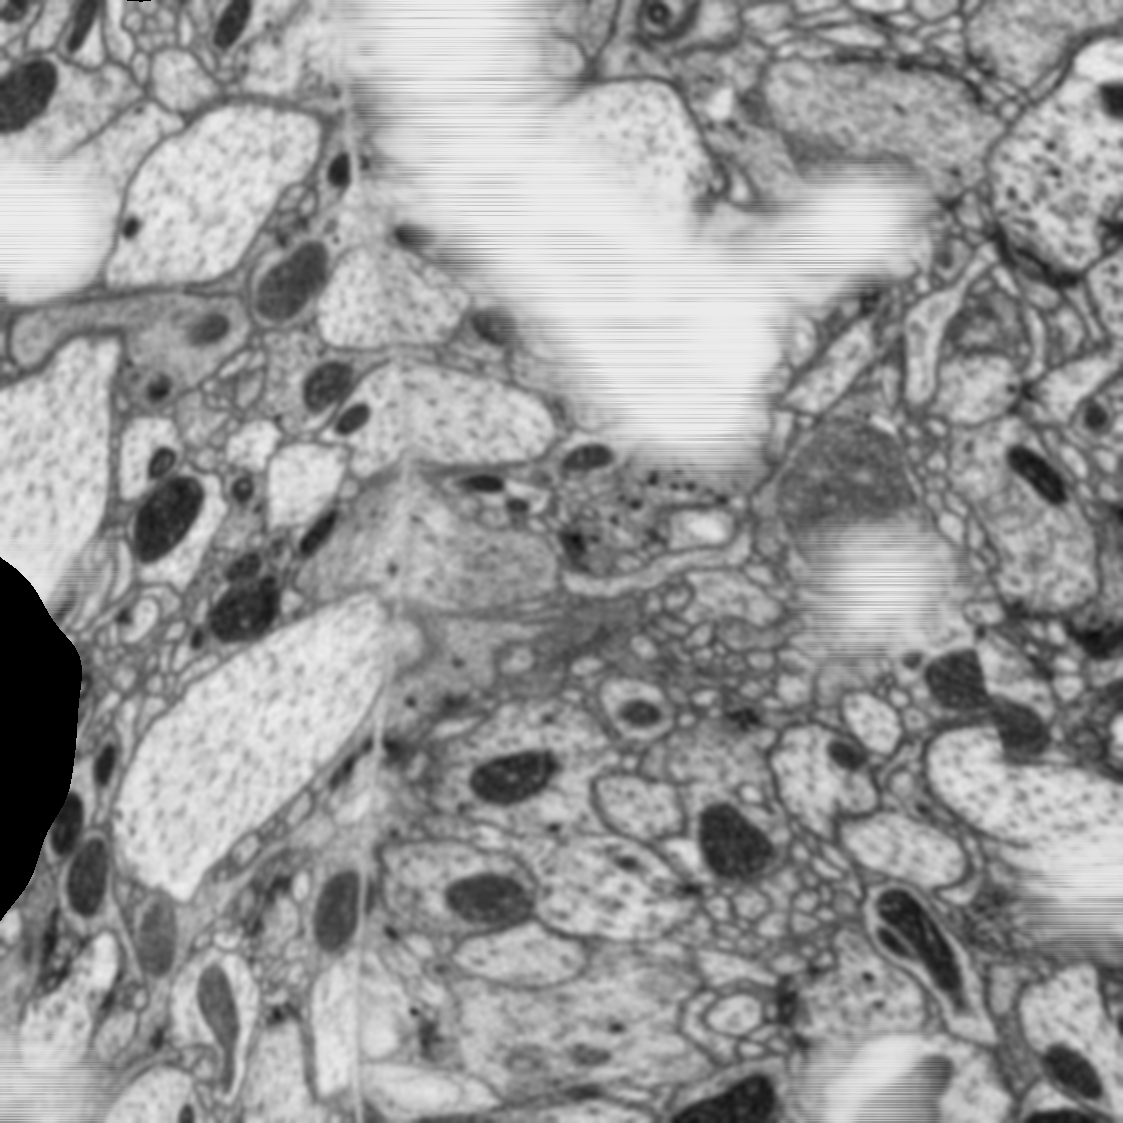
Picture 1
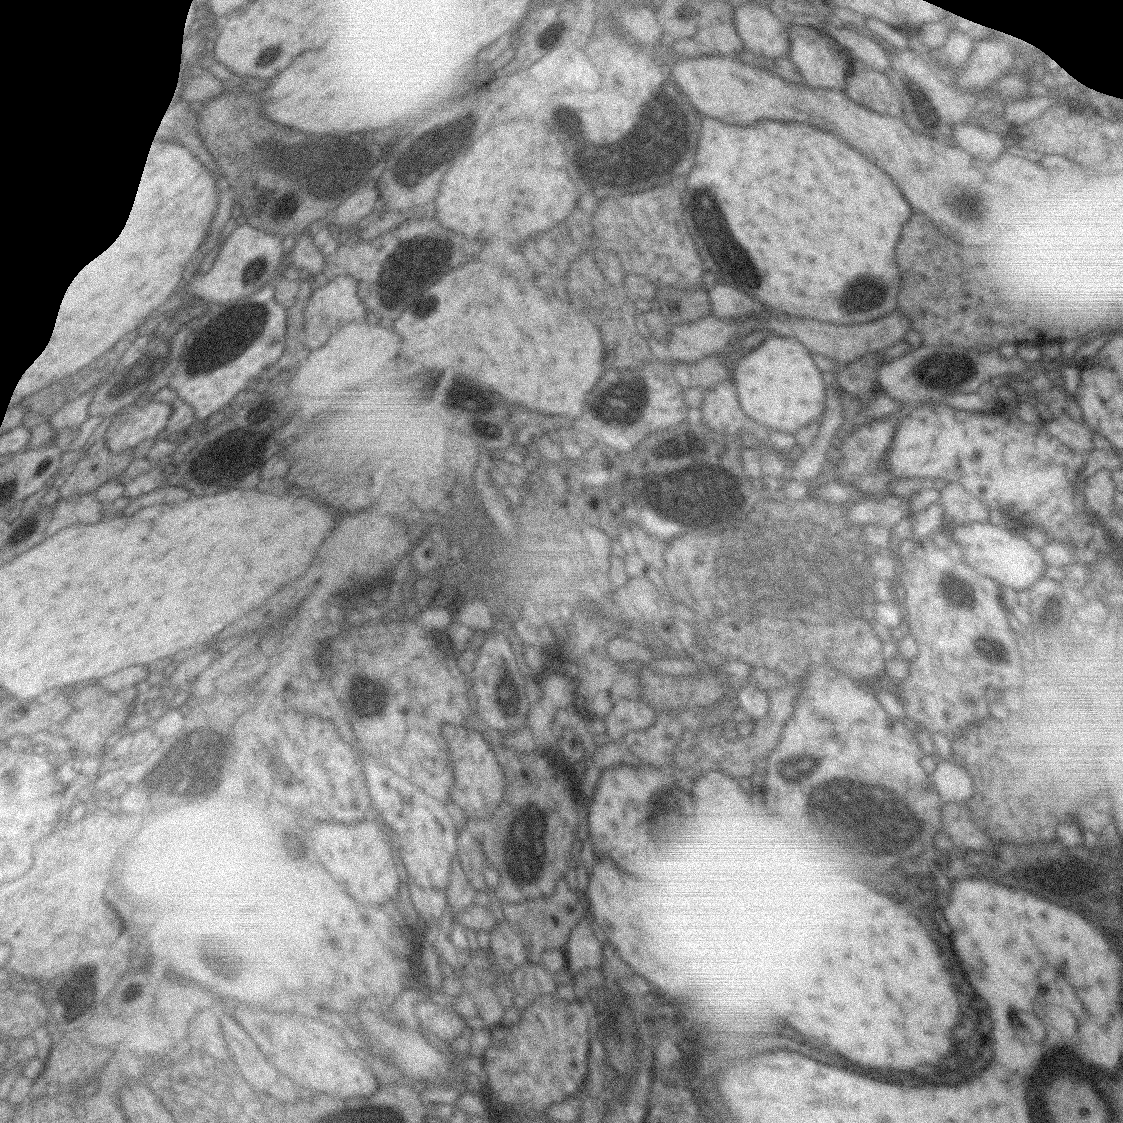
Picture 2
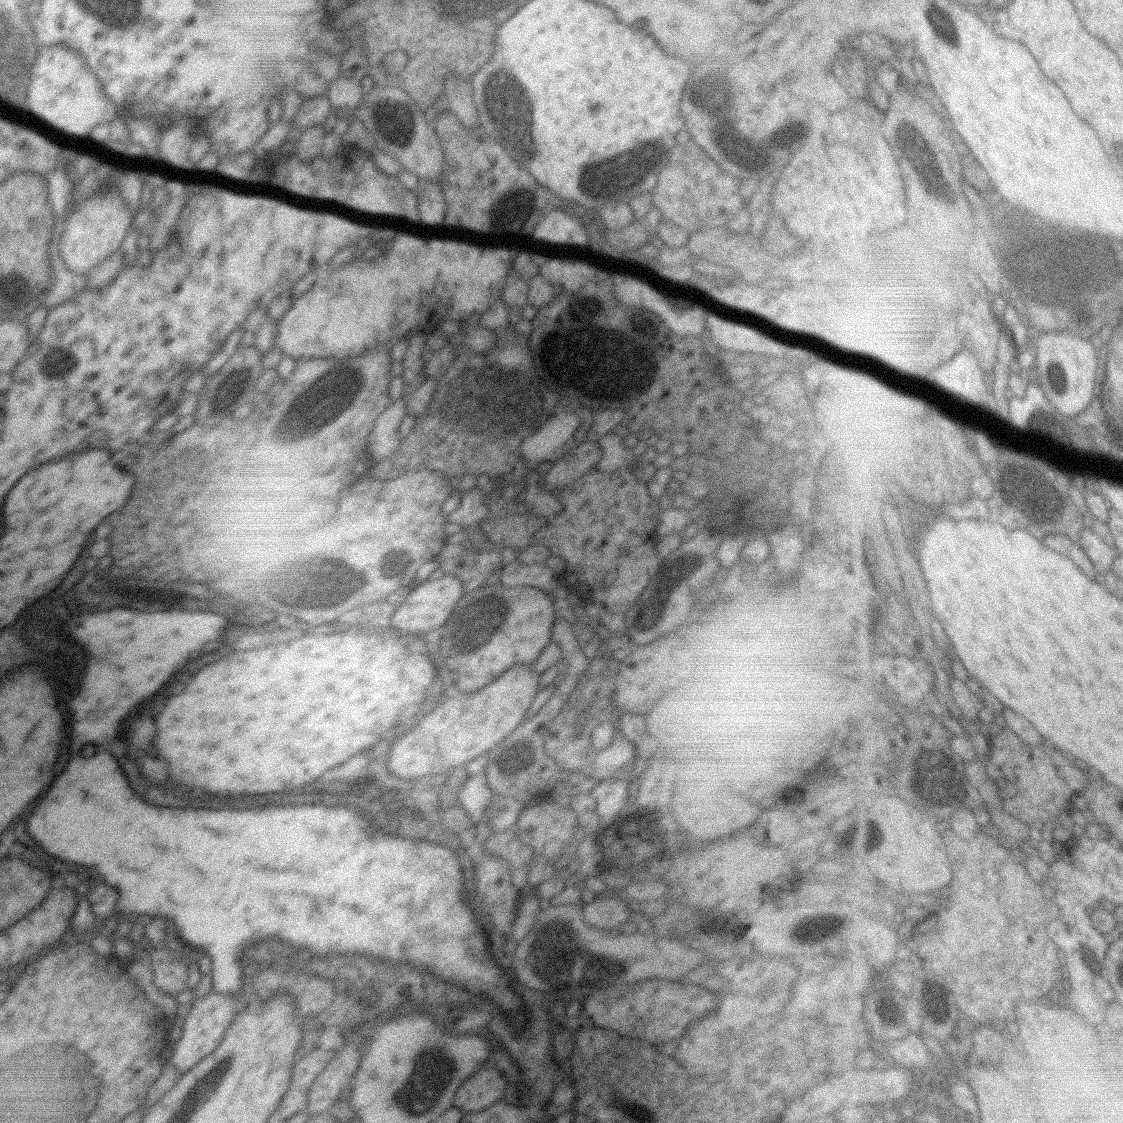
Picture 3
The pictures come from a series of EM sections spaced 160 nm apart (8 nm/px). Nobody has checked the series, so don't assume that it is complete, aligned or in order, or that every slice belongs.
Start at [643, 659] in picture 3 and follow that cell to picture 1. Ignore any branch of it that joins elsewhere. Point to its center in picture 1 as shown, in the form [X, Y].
[646, 809]

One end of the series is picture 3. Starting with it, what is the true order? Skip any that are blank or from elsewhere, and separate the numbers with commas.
3, 2, 1

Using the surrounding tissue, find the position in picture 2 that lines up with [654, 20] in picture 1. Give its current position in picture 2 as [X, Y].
[943, 159]

